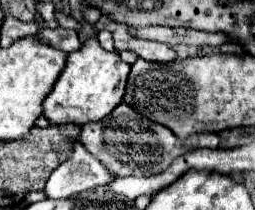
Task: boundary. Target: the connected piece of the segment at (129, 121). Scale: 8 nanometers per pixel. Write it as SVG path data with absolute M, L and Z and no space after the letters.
M119 103L105 119L81 127L81 143L117 177L151 177L163 173L173 163L173 159L185 153L185 149L217 149L219 137L217 133L199 133L189 139L179 139L169 127L139 115L127 103Z

